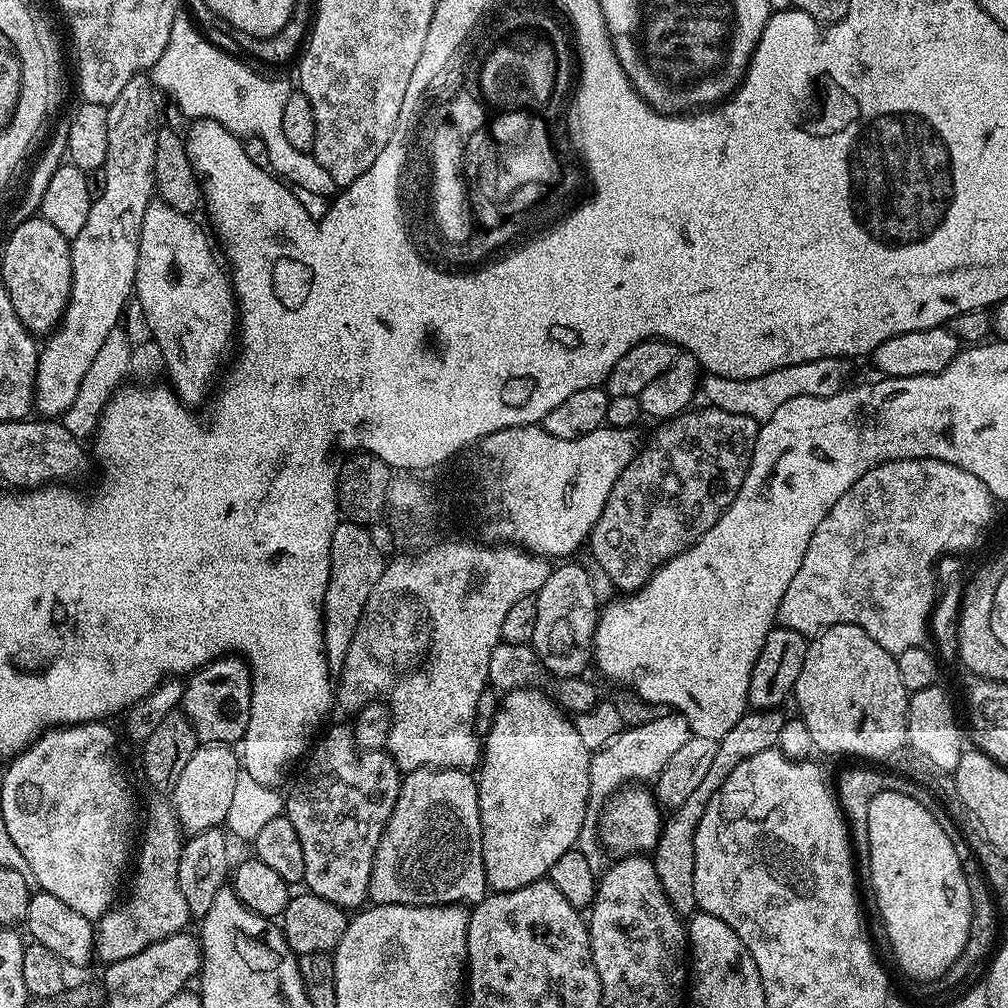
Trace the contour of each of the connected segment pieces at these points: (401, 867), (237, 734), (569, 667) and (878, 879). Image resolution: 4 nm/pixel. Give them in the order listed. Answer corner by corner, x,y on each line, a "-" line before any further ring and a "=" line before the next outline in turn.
415,768
401,779
398,802
388,819
370,874
368,900
372,904
475,906
489,891
482,862
482,818
478,814
477,777
453,768
=
229,654
213,660
187,677
182,711
196,731
197,741
236,746
248,729
251,701
252,670
241,657
=
560,562
551,569
546,582
540,591
536,593
536,605
538,606
538,618
534,621
534,634
532,635
532,647
536,656
549,673
553,672
556,678
576,678
587,664
594,658
592,639
596,636
596,622
598,619
598,601
594,594
592,579
588,568
580,564
568,564
572,562
=
891,790
878,794
874,802
870,802
869,814
869,862
866,865
866,871
872,875
872,892
876,895
876,908
880,911
880,916
884,919
884,932
888,935
888,944
892,947
892,952
896,955
896,964
908,976
913,976
916,982
927,982
937,980
940,976
954,966
954,962
962,954
962,950
968,941
968,931
972,921
972,895
968,885
970,877
962,870
962,862
958,860
957,851
954,850
954,844
946,836
946,831
938,824
937,819
929,810
921,805
914,798
908,797
901,790

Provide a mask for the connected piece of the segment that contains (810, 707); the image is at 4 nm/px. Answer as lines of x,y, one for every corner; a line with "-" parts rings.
839,624
827,628
809,643
806,662
802,662
802,674
794,693
794,701
800,707
798,716
804,720
810,732
813,749
828,756
861,756
861,761
884,760
900,752
908,744
908,698
906,686
898,675
896,657
882,650
866,630
853,624

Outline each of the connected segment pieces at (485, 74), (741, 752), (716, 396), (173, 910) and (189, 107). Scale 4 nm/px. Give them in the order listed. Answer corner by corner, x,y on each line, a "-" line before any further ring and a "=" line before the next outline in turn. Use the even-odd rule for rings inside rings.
541,42
531,49
519,49
516,46
500,46
492,51
480,70
479,93
487,105
494,105
498,110
524,110
538,107
548,100
550,90
556,86
558,75
555,68
555,55
547,42
=
749,710
742,718
738,718
738,723
722,739
716,741
717,753
714,762
710,764
710,770
706,773
706,778
699,783
690,798
667,815
663,823
660,840
655,846
651,861
670,906
681,918
691,917
697,911
694,894
694,838
698,822
702,820
705,808
718,794
722,782
730,778
734,766
746,762
746,758
754,758
754,754
762,754
762,750
777,747
779,735
782,734
786,721
786,716
782,713
780,710
=
823,356
814,362
798,362
798,366
782,366
773,372
762,374
749,380
735,380
721,376
705,375
702,380
702,396
707,403
718,410
726,410
726,414
746,414
746,418
754,418
763,422
782,406
782,402
790,402
790,398
813,396
814,398
830,398
845,387
848,368
843,359
835,356
=
167,799
154,801
148,808
148,821
145,824
143,821
142,835
138,840
138,855
134,860
136,881
132,884
132,897
125,904
120,902
113,906
95,925
95,955
99,959
101,956
105,965
142,954
146,946
154,946
154,942
174,936
189,927
186,898
182,898
182,886
178,886
178,862
183,849
182,829
176,820
176,811
=
177,14
162,58
158,58
150,70
153,85
157,89
165,88
176,99
177,110
187,118
216,120
241,138
262,138
262,142
266,142
271,171
293,189
301,193
309,192
312,196
331,197
338,185
334,178
330,178
326,166
322,166
322,162
318,162
311,152
292,146
282,132
282,113
290,85
284,80
271,80
247,68
242,61
235,60
230,53
223,52
211,42
216,43
197,27
191,15

